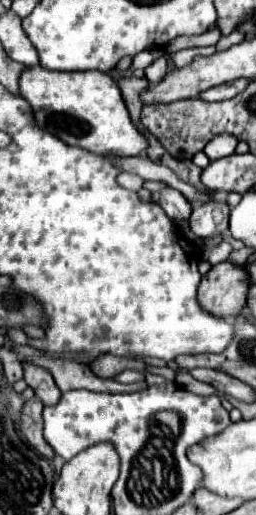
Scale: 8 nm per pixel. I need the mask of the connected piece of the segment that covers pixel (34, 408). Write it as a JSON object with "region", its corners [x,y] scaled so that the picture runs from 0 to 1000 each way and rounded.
{"region":[[[145,771],[98,779],[90,802],[82,802],[82,837],[113,864],[129,864],[168,887],[207,895],[215,876],[168,849],[168,806],[160,802],[168,802],[168,783]]]}

